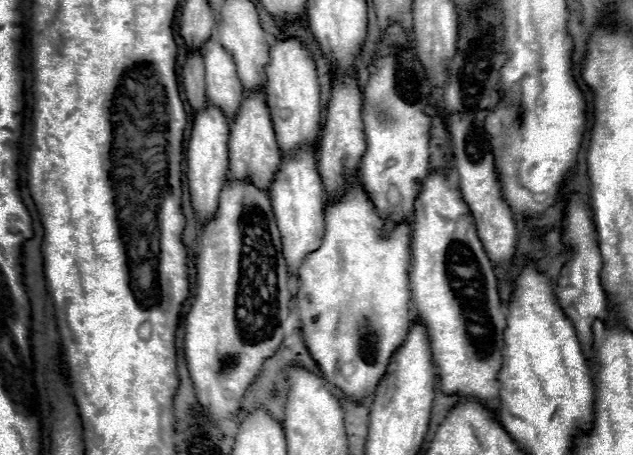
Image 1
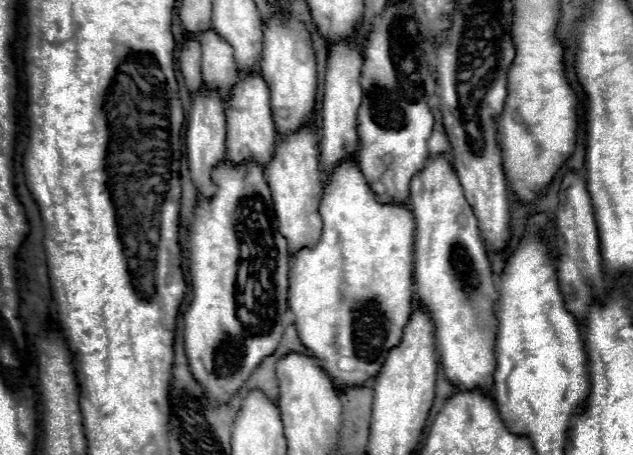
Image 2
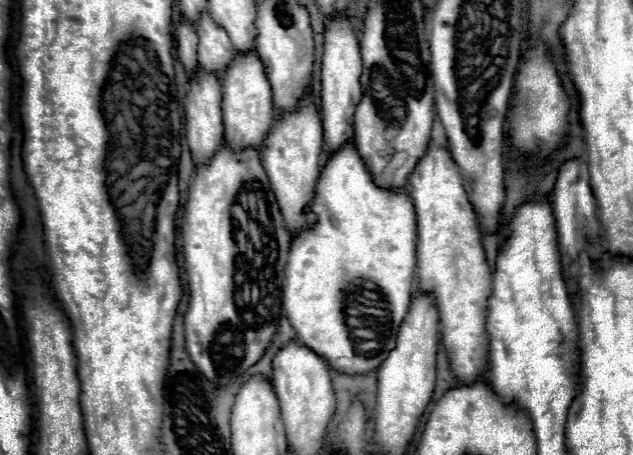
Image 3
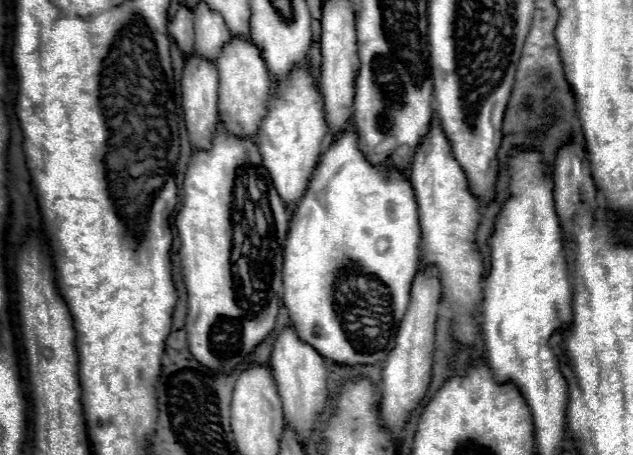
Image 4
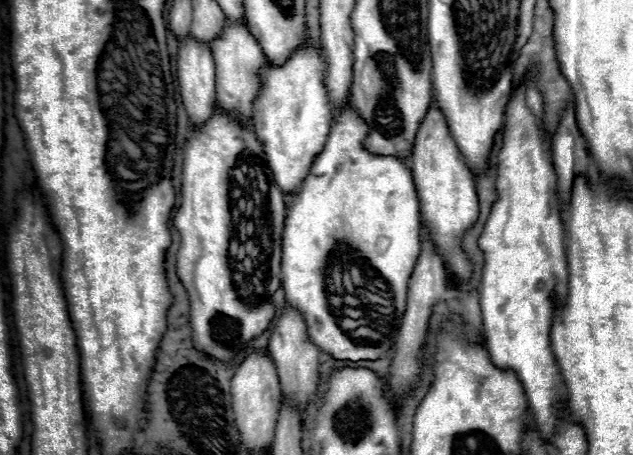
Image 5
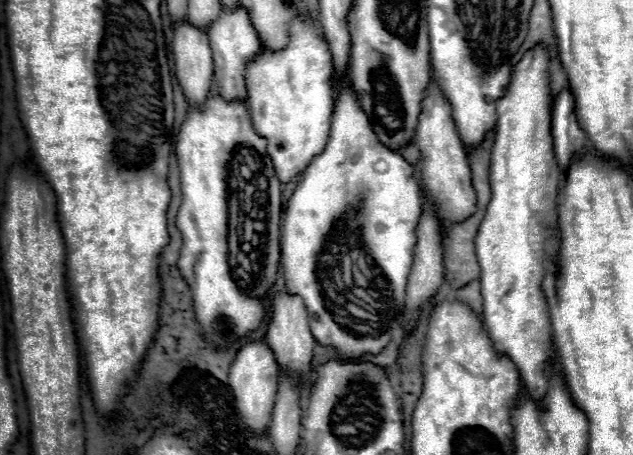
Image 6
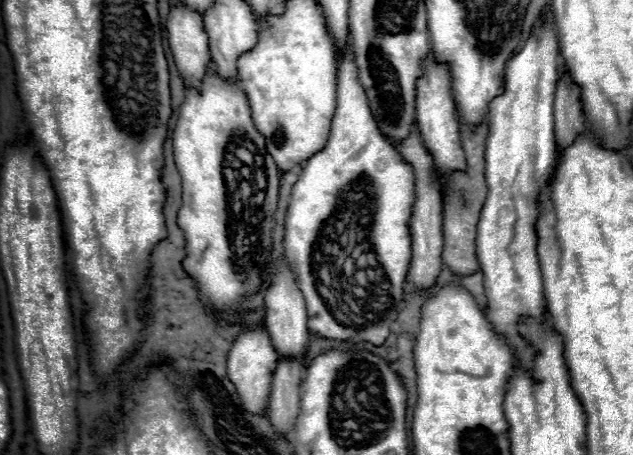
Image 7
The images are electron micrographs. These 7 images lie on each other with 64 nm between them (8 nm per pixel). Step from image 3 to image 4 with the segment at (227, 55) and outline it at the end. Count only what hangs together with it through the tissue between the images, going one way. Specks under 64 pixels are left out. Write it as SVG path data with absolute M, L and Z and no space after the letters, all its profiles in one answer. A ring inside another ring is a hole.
M200 2L194 10L194 38L196 52L210 62L216 62L226 42L230 42L230 32L222 16L212 12L206 2Z

